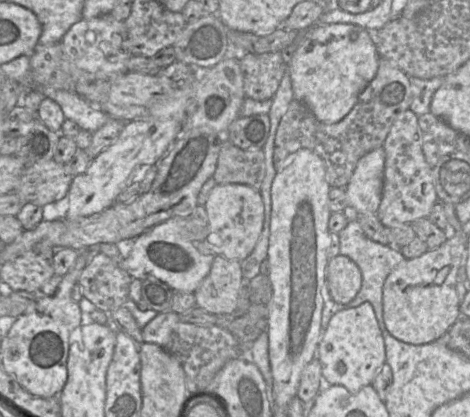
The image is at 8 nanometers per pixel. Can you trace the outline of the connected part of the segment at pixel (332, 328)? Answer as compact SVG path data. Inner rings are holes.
M364 302L358 307L335 313L323 332L317 347L321 374L330 385L341 385L351 394L371 385L379 369L385 364L385 344L372 305Z

